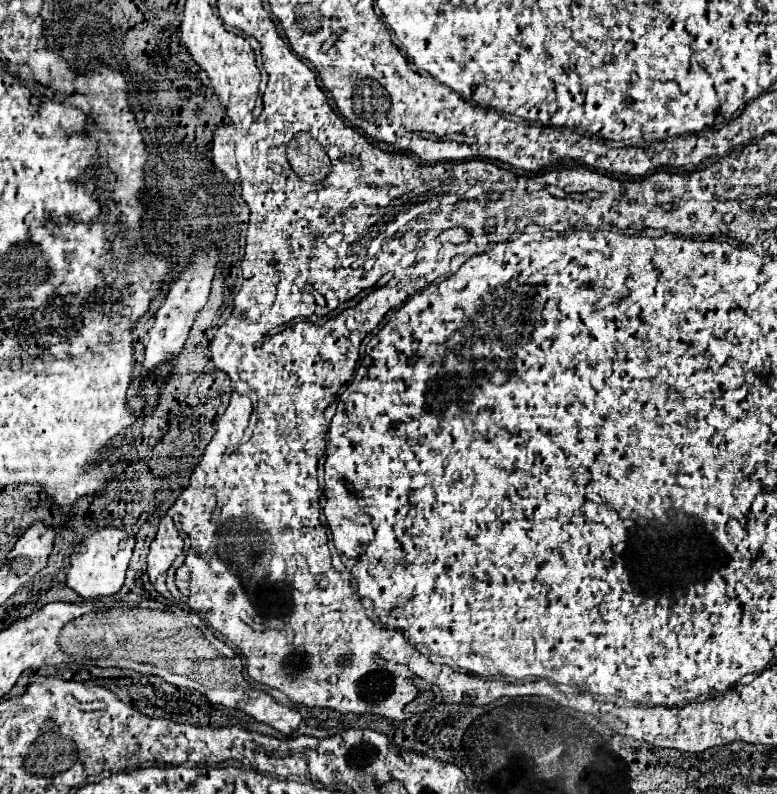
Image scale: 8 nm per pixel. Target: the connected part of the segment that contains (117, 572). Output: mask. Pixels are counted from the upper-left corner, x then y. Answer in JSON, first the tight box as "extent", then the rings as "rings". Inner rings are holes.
{"extent":[66,528,136,598],"rings":[[[100,528],[92,536],[84,538],[70,556],[70,570],[66,584],[78,592],[82,598],[98,598],[98,596],[112,596],[116,594],[126,578],[128,562],[132,558],[136,544],[136,536],[128,534],[120,528]]]}

